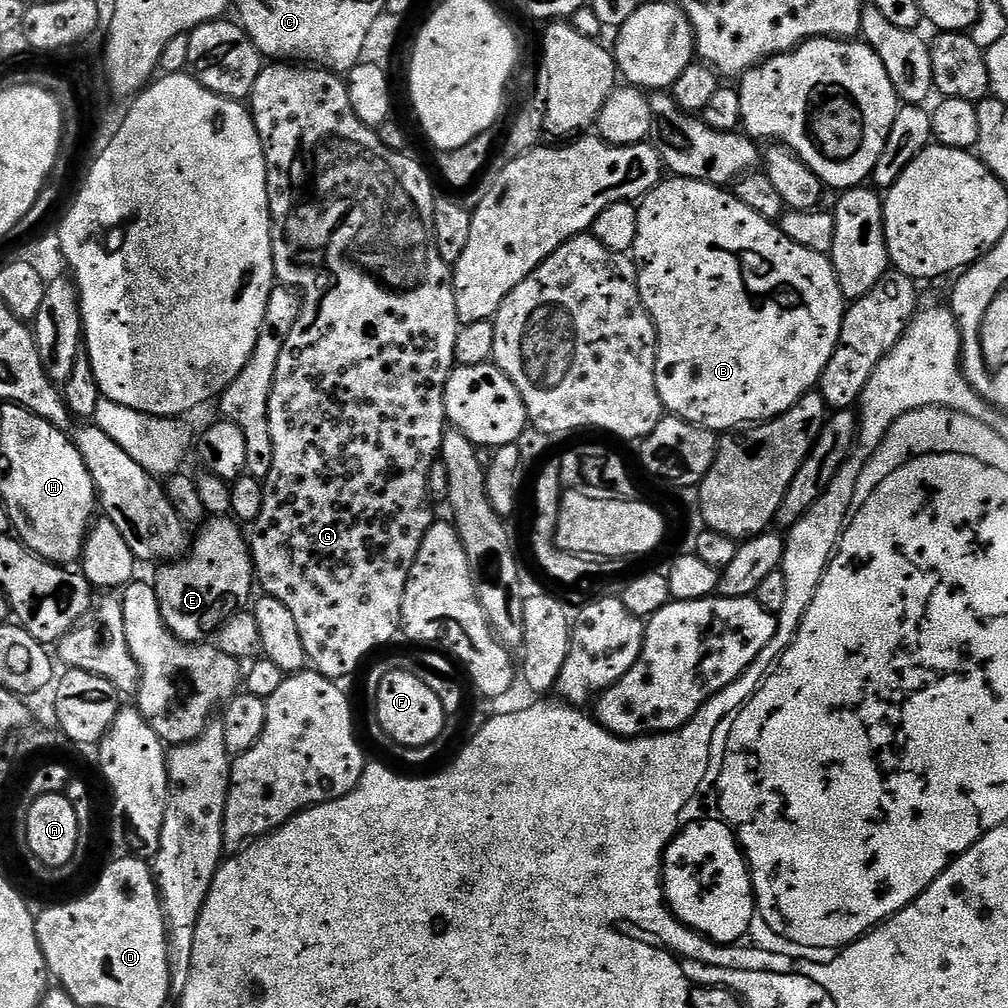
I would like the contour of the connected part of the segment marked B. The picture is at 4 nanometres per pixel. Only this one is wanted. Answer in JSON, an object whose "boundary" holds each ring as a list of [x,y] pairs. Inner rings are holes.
{"boundary":[[[681,176],[661,179],[656,188],[639,201],[636,213],[638,234],[630,255],[636,266],[638,294],[656,327],[656,385],[665,413],[696,424],[699,428],[706,428],[713,434],[724,434],[741,426],[755,426],[773,420],[819,385],[822,370],[826,370],[826,362],[830,362],[836,349],[846,307],[831,259],[825,253],[798,246],[798,242],[786,238],[784,231],[773,221],[762,218],[762,214],[754,214],[750,206],[738,202],[738,198],[727,187],[701,180],[687,180]]]}

